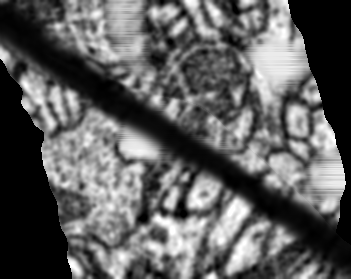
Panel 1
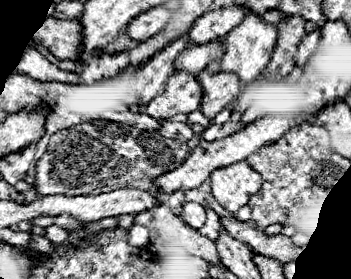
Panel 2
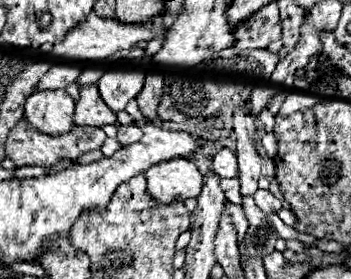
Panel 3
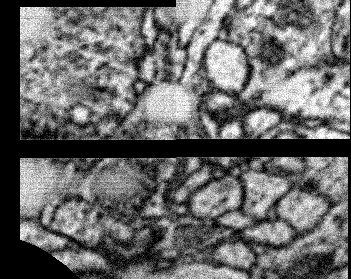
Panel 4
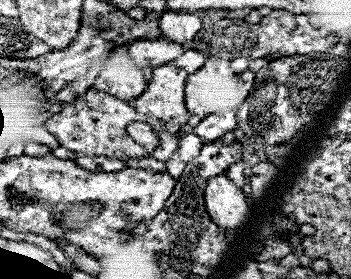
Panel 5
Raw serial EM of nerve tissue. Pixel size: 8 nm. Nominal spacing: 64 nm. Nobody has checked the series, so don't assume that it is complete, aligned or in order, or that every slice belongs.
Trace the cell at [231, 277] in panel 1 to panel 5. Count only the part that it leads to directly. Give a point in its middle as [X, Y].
[152, 53]

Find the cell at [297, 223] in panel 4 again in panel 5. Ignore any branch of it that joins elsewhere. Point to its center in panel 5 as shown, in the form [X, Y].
[120, 79]

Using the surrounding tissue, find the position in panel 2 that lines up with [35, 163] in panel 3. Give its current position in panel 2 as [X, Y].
[295, 52]

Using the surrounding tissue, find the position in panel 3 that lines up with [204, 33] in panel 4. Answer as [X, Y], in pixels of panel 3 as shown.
[210, 197]

